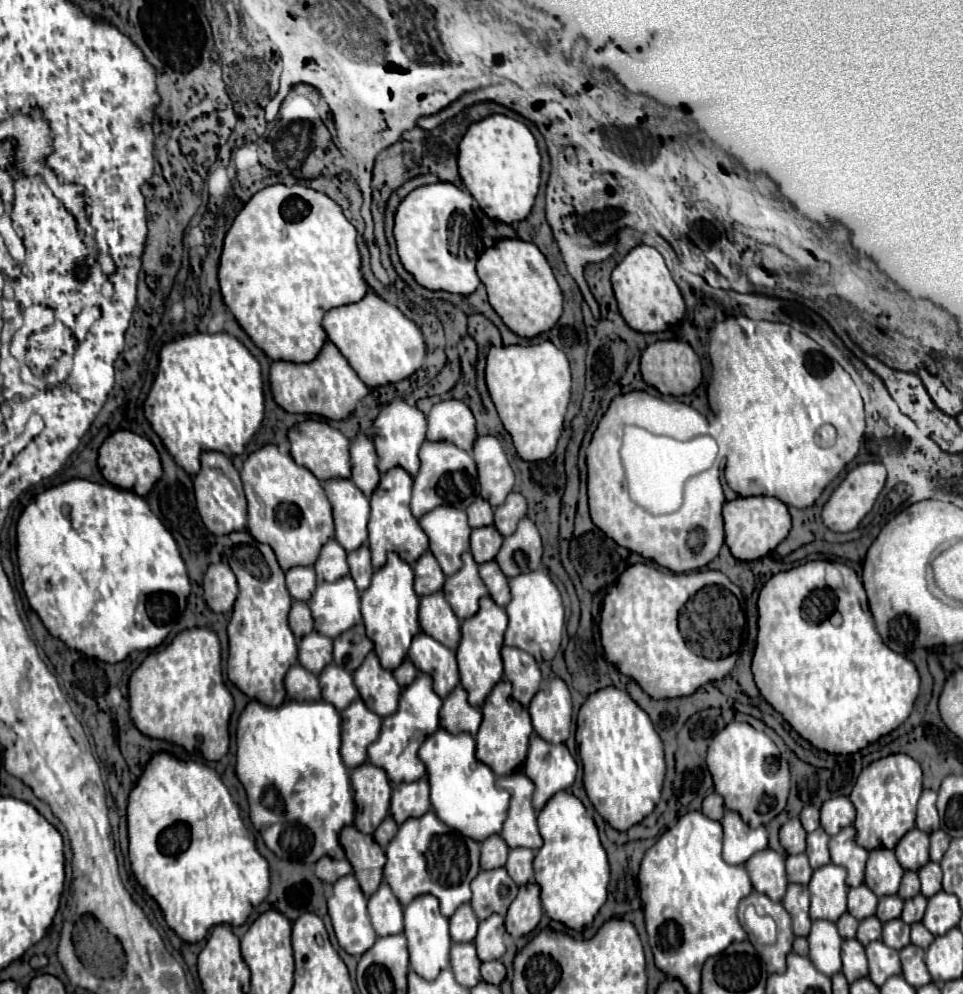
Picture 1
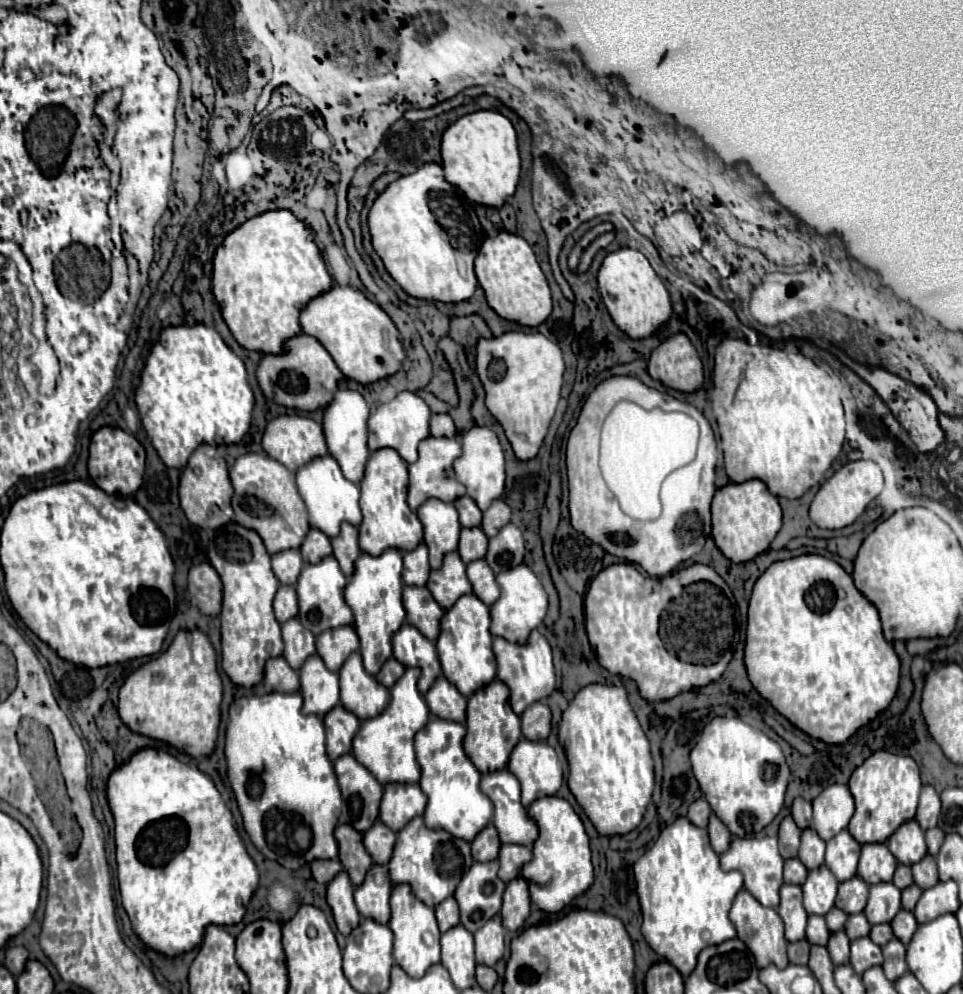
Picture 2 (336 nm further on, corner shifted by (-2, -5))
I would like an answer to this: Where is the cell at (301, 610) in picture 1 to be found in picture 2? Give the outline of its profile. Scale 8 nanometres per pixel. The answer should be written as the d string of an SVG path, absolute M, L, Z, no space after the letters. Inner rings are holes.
M278 586L278 592L274 596L274 614L280 624L298 614L298 598L294 586Z

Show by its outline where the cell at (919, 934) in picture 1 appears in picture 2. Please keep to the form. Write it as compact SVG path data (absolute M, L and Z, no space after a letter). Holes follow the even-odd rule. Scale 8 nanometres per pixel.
M900 910L900 912L894 916L894 920L890 922L890 926L892 926L892 930L894 930L894 936L896 936L902 944L908 944L910 938L914 936L916 928L918 928L918 922L916 922L916 918L914 918L912 912Z

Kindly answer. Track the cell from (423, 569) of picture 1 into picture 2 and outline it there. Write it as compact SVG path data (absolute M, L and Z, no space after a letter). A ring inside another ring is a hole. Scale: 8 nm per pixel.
M420 542L414 550L404 554L402 580L404 584L424 586L428 576L430 576L430 564L428 564L428 554L426 554L426 544Z

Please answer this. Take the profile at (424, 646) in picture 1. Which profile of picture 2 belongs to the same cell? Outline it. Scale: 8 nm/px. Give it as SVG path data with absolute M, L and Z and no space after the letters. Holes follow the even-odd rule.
M402 624L392 638L392 652L404 666L418 666L422 670L418 690L420 694L426 694L440 674L440 660L434 642L424 638L414 626Z

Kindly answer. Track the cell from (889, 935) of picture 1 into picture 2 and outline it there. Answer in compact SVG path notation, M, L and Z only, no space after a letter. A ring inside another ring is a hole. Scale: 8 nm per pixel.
M876 924L876 926L872 926L872 930L870 930L870 940L874 942L874 944L878 944L878 946L884 946L886 942L890 942L894 938L894 932L892 932L892 928L888 926L888 924Z

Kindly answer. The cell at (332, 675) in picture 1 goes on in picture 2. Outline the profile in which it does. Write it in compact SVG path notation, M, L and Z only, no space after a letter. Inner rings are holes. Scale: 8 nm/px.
M318 654L298 670L298 676L302 678L300 694L304 698L302 710L306 710L306 714L324 716L340 702L338 674L330 672Z

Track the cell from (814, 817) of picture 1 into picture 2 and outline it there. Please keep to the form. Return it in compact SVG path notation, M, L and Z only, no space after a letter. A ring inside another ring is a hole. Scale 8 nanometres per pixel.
M796 798L792 802L792 818L798 828L810 828L812 824L812 804L804 798Z

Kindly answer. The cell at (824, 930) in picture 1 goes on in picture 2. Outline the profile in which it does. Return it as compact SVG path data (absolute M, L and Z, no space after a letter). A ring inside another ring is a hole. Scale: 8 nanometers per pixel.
M812 914L808 918L808 926L806 926L806 938L810 944L818 944L818 946L826 946L828 938L830 938L830 930L826 926L824 916L816 916Z

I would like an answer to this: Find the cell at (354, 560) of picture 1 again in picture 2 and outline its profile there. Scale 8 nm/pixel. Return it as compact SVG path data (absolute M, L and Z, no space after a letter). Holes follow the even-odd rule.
M342 522L342 530L336 538L330 538L332 542L332 554L340 564L340 570L344 572L344 576L352 576L354 574L354 562L360 556L360 546L358 546L358 530L356 526Z

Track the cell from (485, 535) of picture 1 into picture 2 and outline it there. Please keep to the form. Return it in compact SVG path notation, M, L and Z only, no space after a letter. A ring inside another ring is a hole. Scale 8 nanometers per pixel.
M462 528L460 530L460 542L458 542L458 554L464 564L484 558L488 548L488 538L482 532L482 528Z

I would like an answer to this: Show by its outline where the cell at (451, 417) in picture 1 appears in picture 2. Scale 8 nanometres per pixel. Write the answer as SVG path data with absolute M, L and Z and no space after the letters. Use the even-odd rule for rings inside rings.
M432 414L430 418L430 434L432 436L446 436L452 438L456 436L456 426L448 414Z

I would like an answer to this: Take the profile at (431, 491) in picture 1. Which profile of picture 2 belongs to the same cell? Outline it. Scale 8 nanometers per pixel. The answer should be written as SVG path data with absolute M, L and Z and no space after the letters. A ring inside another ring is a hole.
M428 436L422 440L422 446L418 446L418 460L408 466L410 474L410 486L408 486L408 506L416 510L422 502L428 498L438 498L442 502L454 502L456 498L466 494L466 488L456 480L454 474L454 460L462 454L462 446L458 438L434 438Z

